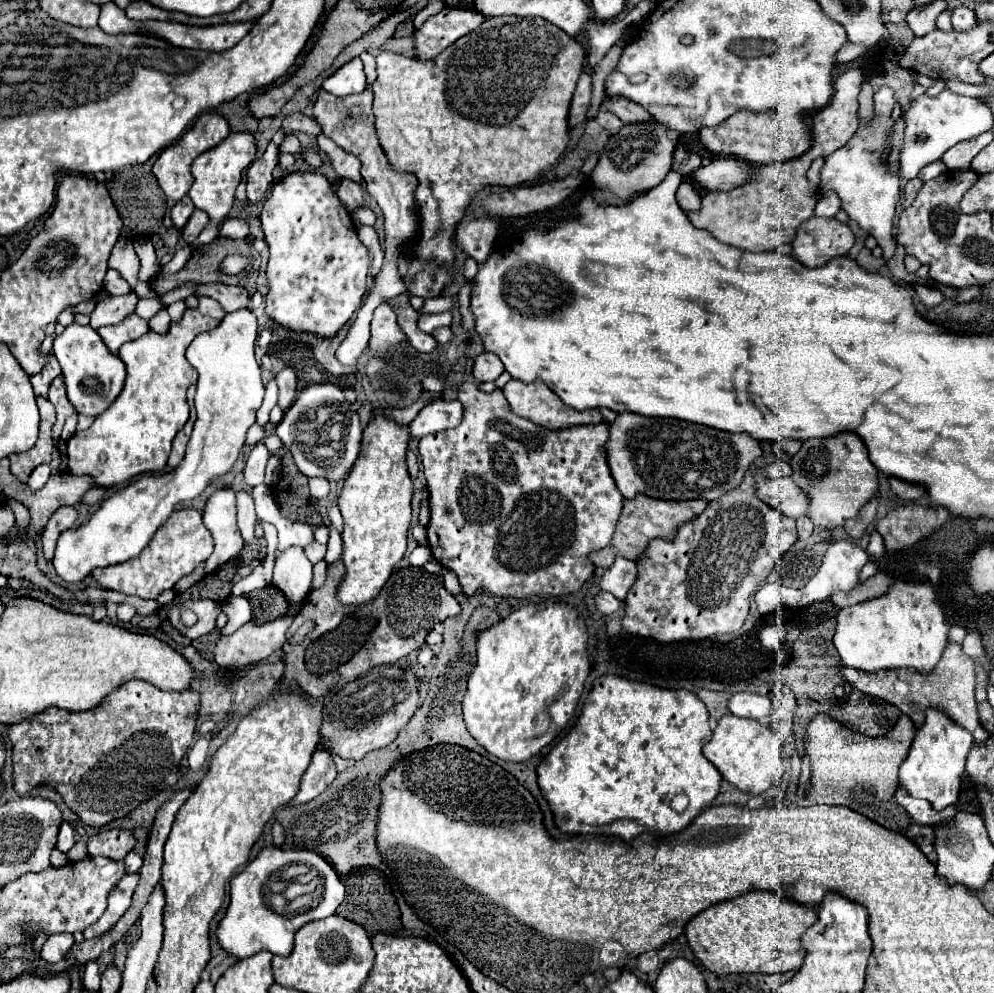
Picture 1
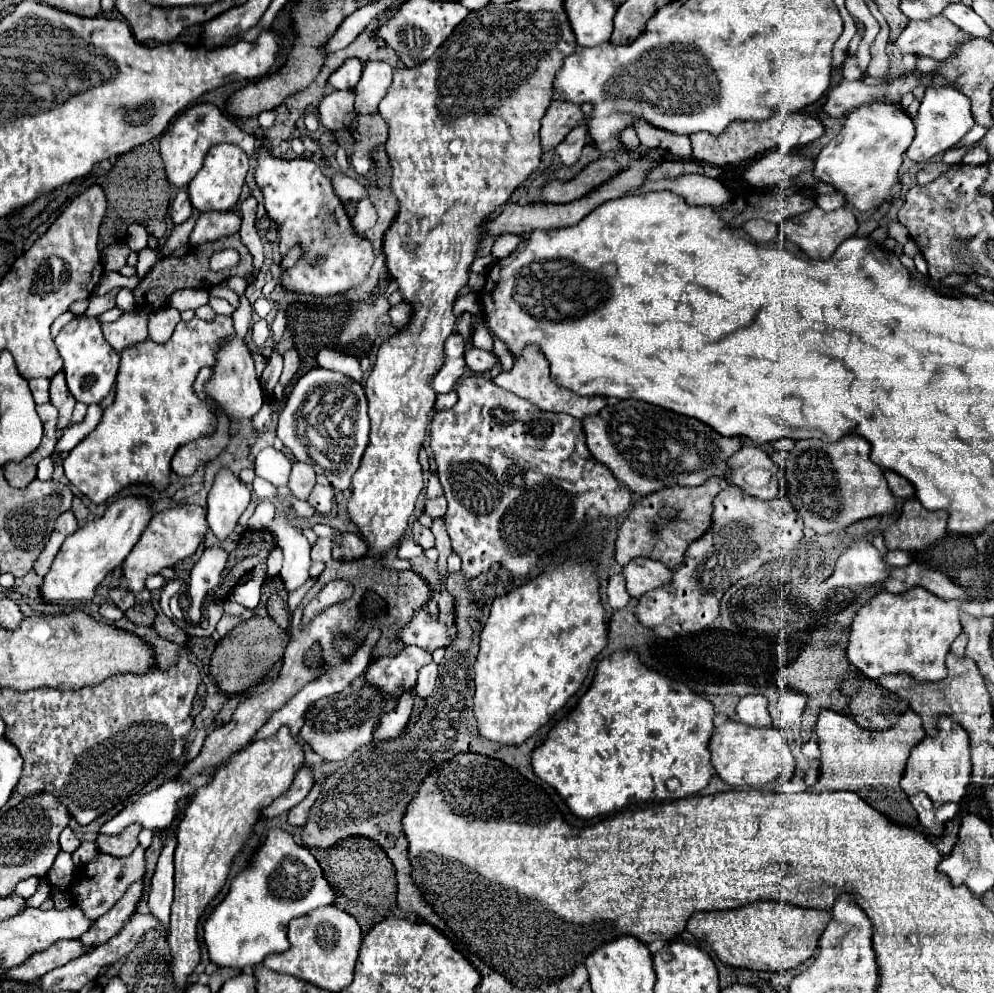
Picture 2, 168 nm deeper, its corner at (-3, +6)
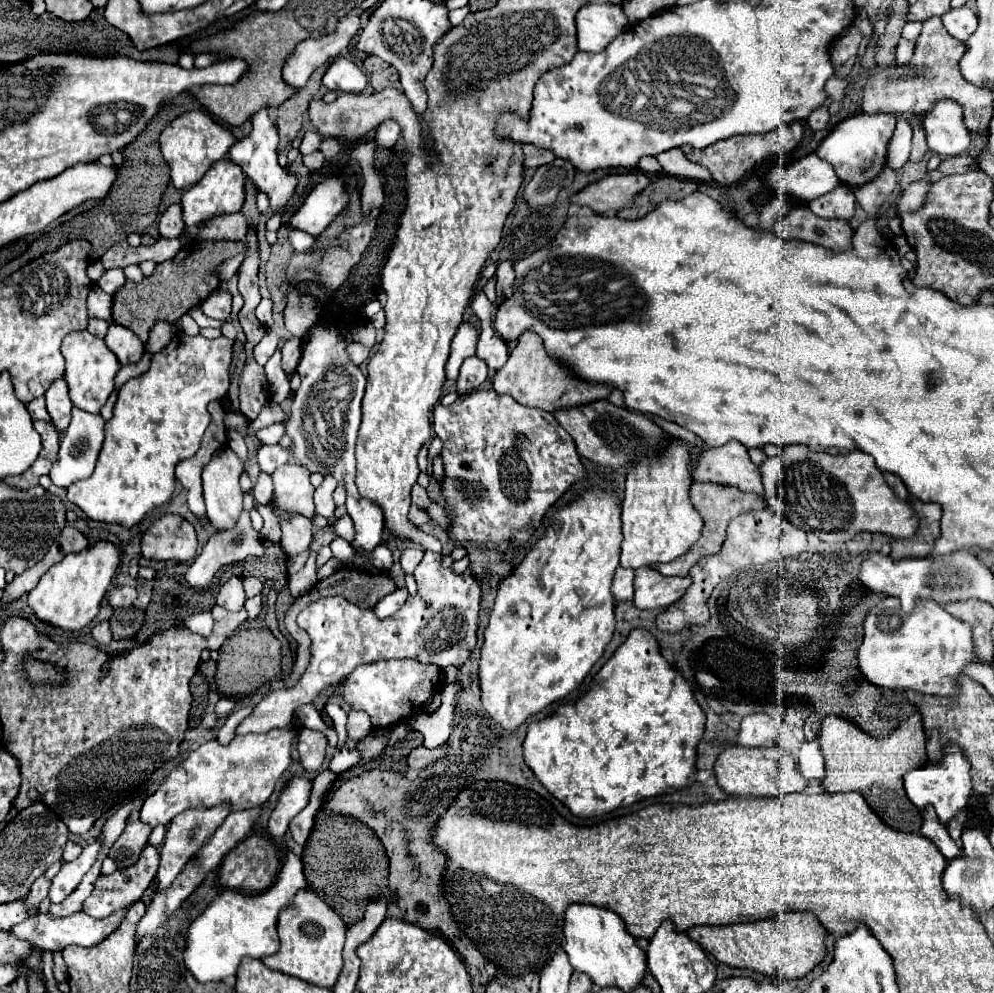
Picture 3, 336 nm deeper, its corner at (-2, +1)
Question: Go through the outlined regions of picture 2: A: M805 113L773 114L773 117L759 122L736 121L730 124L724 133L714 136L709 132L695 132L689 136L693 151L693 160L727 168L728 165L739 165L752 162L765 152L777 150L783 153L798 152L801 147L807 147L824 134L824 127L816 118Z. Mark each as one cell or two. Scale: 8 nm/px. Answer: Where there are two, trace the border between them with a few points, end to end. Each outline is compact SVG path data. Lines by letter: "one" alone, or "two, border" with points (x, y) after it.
A: one

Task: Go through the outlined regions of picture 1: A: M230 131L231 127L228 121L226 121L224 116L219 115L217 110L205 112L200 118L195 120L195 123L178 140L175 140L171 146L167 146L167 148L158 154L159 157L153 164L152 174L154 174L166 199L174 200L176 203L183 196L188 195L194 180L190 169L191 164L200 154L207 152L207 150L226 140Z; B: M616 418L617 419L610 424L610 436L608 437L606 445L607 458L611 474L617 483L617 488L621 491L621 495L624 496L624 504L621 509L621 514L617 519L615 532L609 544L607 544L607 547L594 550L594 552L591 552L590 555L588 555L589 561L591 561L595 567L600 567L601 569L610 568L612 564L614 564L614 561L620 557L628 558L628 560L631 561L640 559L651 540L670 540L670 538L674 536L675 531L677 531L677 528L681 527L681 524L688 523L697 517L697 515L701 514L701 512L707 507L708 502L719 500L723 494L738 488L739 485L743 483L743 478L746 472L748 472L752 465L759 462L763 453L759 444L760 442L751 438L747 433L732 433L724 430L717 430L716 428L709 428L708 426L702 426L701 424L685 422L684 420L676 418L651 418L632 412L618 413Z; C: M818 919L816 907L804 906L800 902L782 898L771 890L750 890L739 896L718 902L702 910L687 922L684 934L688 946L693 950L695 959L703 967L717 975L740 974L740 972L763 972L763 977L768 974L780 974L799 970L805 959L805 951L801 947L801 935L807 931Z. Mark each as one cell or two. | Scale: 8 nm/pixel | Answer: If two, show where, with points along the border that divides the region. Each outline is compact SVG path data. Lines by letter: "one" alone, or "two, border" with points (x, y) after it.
A: one
B: two, border (624, 499), (640, 492), (661, 499), (702, 498), (707, 502)
C: one

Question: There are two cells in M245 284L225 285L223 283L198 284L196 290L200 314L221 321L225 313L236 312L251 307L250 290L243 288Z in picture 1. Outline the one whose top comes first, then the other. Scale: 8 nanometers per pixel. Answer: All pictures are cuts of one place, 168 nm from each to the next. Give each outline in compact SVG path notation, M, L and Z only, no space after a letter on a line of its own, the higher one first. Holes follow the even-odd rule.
M223 283L198 284L196 296L207 295L217 300L226 313L236 312L251 307L250 290L243 288L245 284L225 285Z
M198 295L197 300L199 302L197 310L199 310L200 314L204 314L210 318L216 318L219 321L225 316L226 312L217 300L214 300L207 295Z

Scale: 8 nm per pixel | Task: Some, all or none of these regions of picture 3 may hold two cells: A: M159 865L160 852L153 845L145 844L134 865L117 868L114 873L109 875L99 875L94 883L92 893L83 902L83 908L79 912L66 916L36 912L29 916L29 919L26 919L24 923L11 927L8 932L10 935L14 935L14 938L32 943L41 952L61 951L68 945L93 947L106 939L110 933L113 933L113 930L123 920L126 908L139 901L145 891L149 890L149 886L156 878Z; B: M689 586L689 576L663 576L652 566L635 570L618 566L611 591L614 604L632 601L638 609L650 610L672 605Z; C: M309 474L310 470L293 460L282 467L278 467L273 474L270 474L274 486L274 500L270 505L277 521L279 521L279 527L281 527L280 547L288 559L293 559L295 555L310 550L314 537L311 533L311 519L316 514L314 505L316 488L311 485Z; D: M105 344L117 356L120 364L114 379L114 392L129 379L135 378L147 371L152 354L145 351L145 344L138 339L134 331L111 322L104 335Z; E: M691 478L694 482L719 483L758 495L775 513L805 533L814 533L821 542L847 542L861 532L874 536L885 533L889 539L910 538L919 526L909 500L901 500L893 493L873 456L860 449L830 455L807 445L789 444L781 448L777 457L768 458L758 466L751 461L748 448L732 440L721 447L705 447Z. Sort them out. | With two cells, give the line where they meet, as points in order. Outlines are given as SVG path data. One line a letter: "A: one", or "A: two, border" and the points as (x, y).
A: two, border (125, 910), (118, 910), (102, 918), (91, 916), (82, 911)
B: two, border (635, 570), (633, 585), (632, 600)
C: two, border (273, 500), (283, 509), (299, 512), (310, 519)
D: two, border (145, 351), (138, 361), (120, 366)
E: two, border (759, 466), (762, 482), (764, 498)

